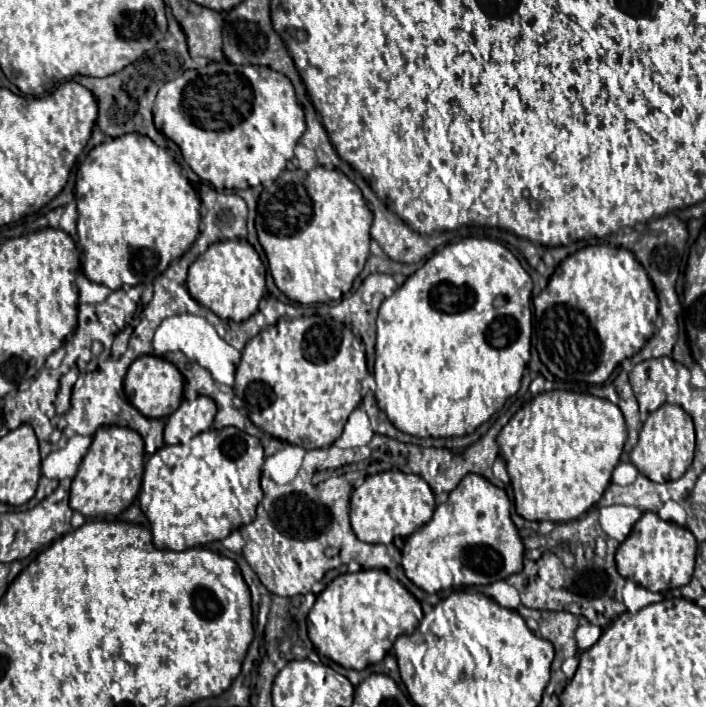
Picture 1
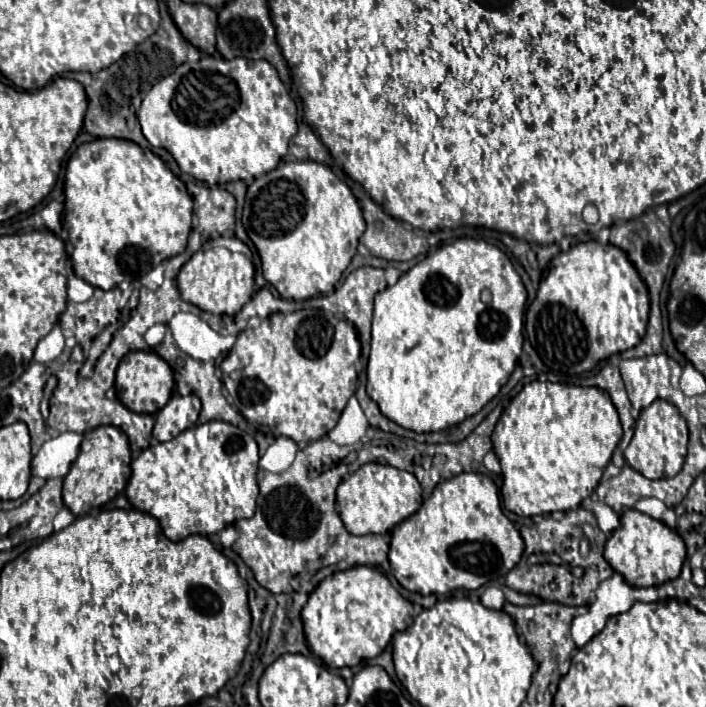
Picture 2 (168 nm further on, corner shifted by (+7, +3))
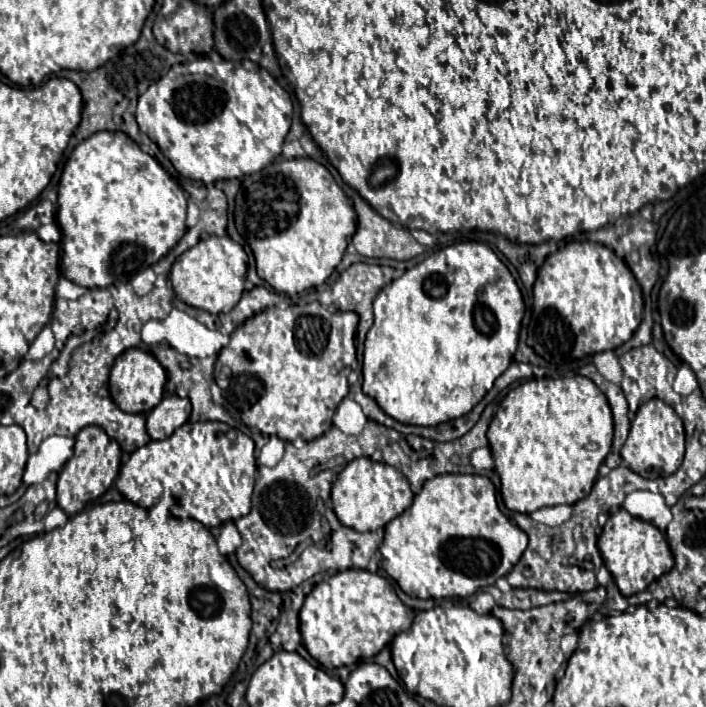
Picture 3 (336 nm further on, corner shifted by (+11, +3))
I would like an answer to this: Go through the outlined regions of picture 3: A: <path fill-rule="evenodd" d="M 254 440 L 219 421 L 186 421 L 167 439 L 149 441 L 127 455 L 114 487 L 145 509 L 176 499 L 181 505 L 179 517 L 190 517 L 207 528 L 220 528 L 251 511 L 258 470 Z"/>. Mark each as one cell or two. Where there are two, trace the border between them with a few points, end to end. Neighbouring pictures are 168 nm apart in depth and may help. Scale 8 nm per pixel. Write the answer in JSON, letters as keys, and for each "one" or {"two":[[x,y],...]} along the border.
{"A":"one"}

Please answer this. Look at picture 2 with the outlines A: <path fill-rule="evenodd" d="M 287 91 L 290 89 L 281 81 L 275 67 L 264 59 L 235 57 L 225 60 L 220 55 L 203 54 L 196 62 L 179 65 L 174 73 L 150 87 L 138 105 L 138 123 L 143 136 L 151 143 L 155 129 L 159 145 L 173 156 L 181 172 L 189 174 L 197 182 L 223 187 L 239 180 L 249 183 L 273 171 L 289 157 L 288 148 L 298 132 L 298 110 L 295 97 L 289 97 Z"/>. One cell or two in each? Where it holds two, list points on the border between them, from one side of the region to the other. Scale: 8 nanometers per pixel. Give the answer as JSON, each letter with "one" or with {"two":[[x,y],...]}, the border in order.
{"A":"one"}

